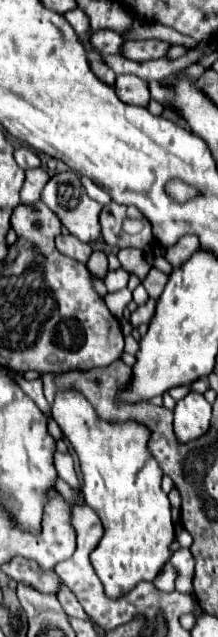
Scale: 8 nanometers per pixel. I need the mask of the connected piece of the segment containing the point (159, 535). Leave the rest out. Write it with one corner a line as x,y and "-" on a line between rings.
64,392
56,394
56,400
52,404
52,418
58,422
66,438
72,442
76,454
80,456
82,474
84,474
84,498
86,502
98,512
104,526
104,536
90,554
92,566
98,574
98,578
104,584
104,590
110,598
122,598
128,594
138,582
152,582
164,568
164,564
172,556
172,542
176,540
174,526
170,520
170,502
168,496
160,490
162,470
158,468
156,460
146,450
146,442
150,432
136,424
136,422
122,422
122,424
110,424
96,416
94,408
88,404
88,400
78,392

